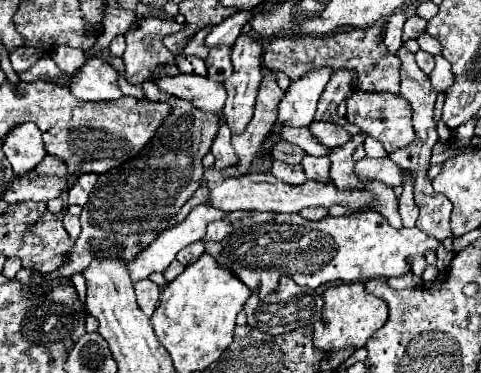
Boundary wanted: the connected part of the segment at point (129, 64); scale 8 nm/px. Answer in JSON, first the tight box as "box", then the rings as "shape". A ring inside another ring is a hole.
{"box":[122,18,184,84],"shape":[[[140,18],[140,20],[134,20],[134,24],[124,34],[124,38],[126,38],[126,52],[124,52],[122,60],[124,60],[126,80],[130,84],[142,84],[142,82],[146,82],[150,78],[152,68],[156,64],[174,64],[172,52],[164,46],[162,38],[166,34],[176,34],[180,30],[184,30],[184,24],[178,24],[174,20],[164,20],[164,18]]]}

